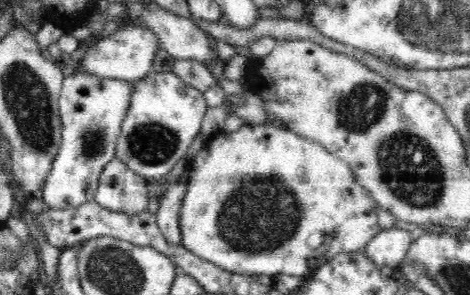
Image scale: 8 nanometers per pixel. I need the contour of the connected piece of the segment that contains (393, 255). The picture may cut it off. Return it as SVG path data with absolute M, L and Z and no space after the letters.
M402 228L382 229L373 240L368 242L362 252L379 266L400 268L406 264L409 247L417 236L416 233L411 234Z

